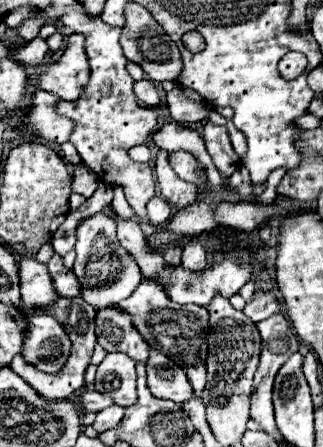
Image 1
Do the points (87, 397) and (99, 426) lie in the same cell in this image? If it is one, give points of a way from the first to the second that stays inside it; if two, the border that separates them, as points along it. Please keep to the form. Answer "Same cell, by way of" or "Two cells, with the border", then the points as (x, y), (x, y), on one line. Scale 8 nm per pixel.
Two cells, with the border (96, 413), (101, 412), (102, 410), (105, 410), (106, 408), (109, 408), (110, 406), (112, 406), (112, 404), (114, 404)

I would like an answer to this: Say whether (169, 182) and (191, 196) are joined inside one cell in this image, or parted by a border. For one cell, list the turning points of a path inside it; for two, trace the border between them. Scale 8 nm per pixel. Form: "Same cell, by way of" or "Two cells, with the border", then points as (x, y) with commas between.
Same cell, by way of (182, 187)

